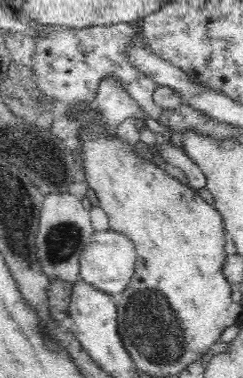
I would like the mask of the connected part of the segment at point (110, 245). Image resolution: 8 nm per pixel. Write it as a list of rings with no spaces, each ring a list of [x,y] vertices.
[[[98,231],[92,235],[80,257],[80,279],[118,298],[129,285],[137,263],[135,244],[122,233]]]

